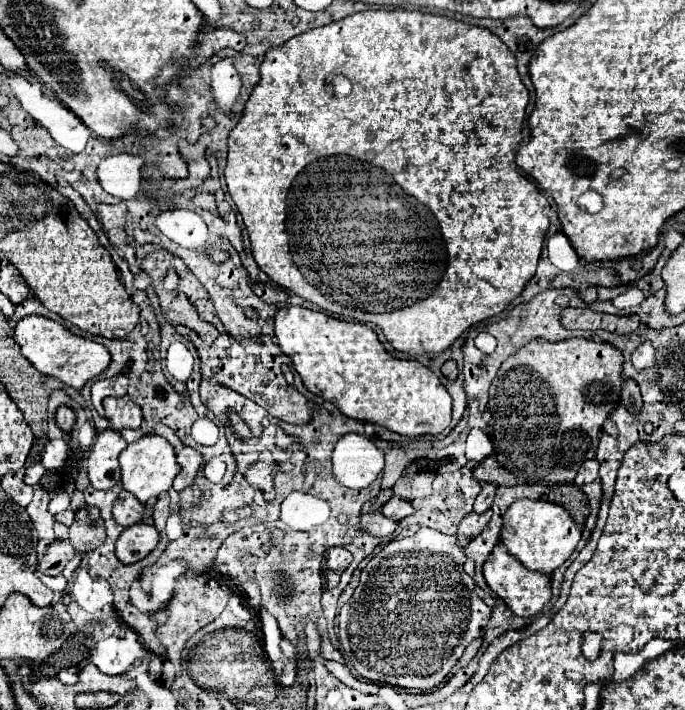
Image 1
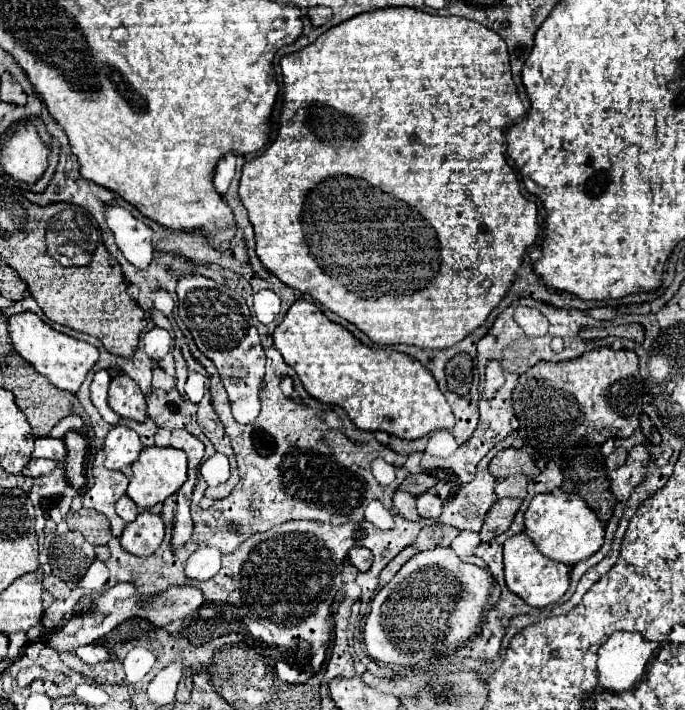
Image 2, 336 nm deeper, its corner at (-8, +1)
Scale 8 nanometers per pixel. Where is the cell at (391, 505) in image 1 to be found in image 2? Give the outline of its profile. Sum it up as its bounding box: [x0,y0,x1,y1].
[417,492,441,518]

